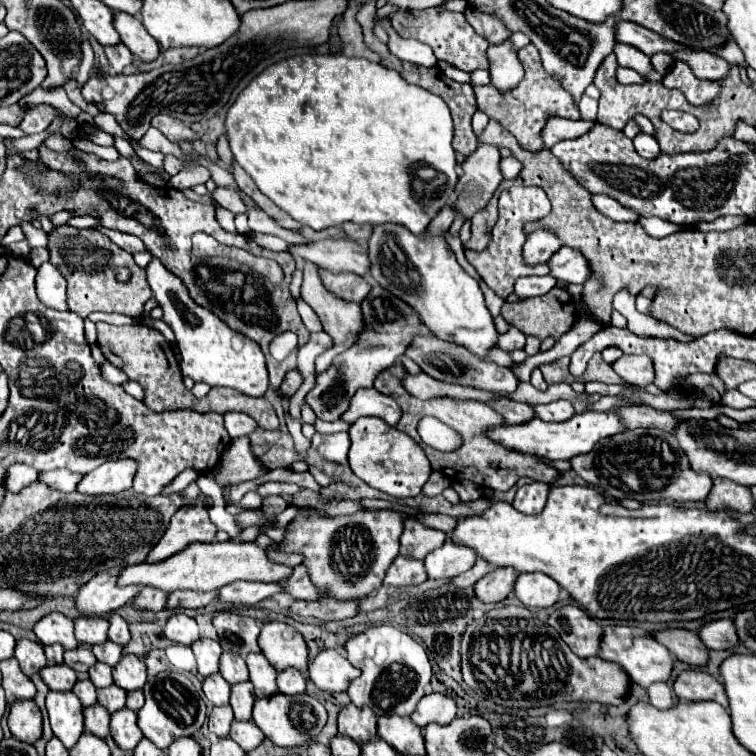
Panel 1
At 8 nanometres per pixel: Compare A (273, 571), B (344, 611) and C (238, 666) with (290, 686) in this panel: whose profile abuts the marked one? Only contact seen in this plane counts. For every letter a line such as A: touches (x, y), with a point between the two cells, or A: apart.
A: apart
B: apart
C: apart

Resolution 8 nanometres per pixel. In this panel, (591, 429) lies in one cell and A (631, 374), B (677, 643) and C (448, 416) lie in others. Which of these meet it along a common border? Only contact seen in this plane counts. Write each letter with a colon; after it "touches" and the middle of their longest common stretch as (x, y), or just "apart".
A: apart
B: apart
C: touches (503, 444)

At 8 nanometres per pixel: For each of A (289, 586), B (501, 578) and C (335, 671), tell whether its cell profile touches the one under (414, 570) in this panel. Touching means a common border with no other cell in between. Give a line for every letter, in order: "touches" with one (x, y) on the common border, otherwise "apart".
A: apart
B: apart
C: apart

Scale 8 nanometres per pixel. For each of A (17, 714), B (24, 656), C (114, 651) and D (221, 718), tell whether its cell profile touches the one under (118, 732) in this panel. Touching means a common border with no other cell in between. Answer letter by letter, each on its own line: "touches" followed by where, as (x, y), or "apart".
A: apart
B: apart
C: apart
D: apart

